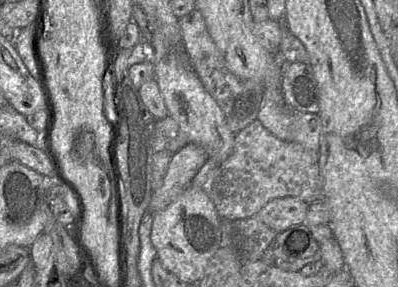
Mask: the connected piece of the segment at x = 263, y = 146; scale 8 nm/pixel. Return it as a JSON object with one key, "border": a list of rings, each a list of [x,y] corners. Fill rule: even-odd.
{"border":[[[257,119],[235,135],[231,154],[221,162],[207,160],[192,184],[205,191],[222,220],[253,217],[276,198],[293,196],[310,204],[322,199],[319,151],[277,138]]]}

